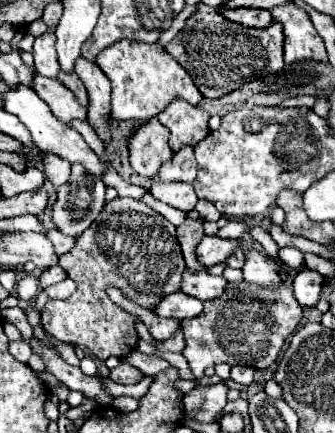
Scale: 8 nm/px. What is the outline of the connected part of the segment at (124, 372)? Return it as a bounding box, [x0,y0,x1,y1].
[108,363,144,385]

